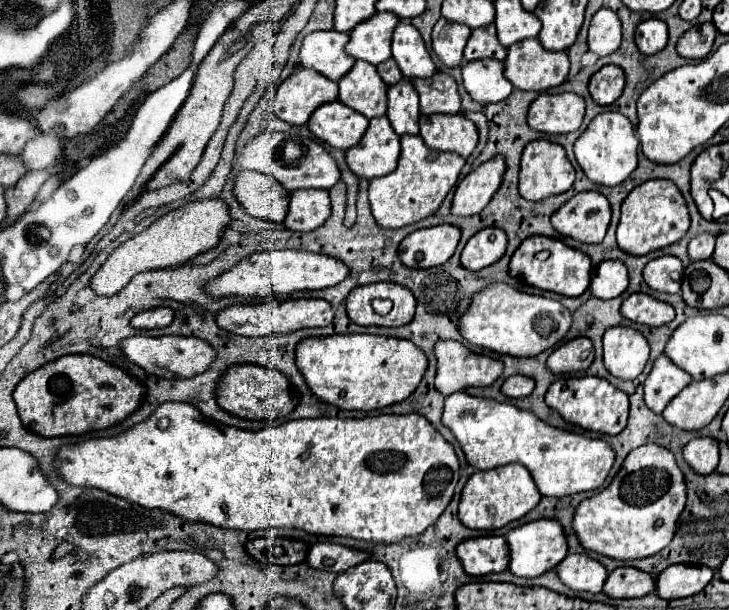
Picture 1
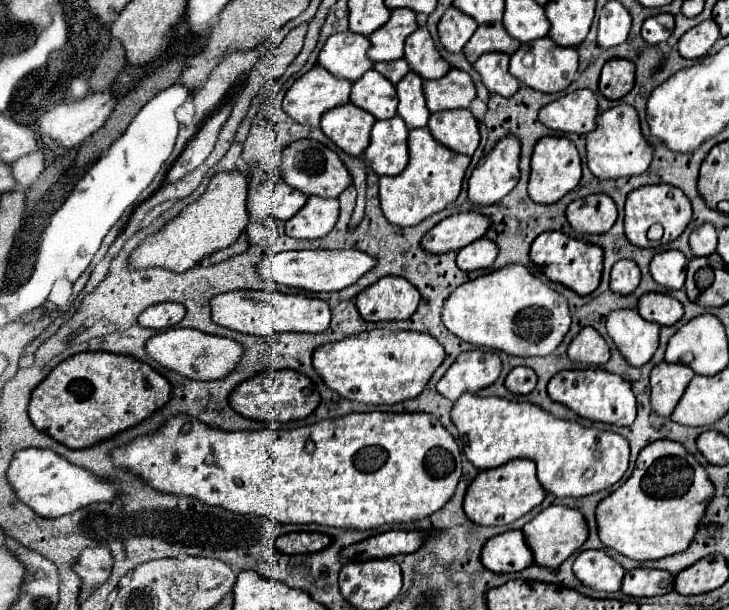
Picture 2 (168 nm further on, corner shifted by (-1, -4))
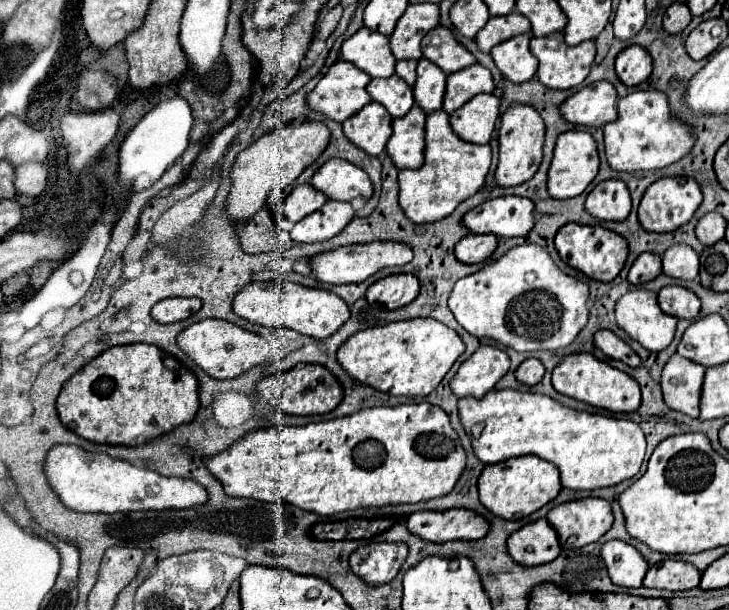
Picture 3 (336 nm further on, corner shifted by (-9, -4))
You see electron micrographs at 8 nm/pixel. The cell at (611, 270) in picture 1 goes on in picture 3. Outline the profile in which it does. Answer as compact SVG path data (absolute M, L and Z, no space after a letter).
M641 253L641 255L637 257L637 261L633 263L627 279L629 279L633 285L643 285L643 283L655 279L657 275L661 275L661 255Z

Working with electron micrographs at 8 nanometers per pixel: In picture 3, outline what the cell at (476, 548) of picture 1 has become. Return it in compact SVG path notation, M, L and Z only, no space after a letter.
M537 519L515 531L507 541L507 549L511 557L525 567L549 563L563 551L559 549L559 537L555 537L555 529L551 529L547 519Z

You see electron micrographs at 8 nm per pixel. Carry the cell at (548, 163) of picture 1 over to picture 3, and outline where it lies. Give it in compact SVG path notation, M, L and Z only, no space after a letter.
M567 131L561 133L555 145L555 155L549 167L549 193L555 199L571 199L581 195L599 171L599 151L591 133L587 131Z

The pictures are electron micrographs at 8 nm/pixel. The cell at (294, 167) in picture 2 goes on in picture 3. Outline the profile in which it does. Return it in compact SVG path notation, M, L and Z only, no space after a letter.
M329 159L313 175L311 185L315 185L315 189L325 193L329 199L339 201L353 201L355 197L369 199L373 195L369 175L345 159Z

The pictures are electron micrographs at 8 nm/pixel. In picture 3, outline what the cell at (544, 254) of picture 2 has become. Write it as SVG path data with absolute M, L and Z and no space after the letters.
M565 225L563 229L559 229L559 233L555 237L555 245L557 245L557 251L563 261L567 261L575 269L583 271L587 277L593 277L603 283L607 283L619 275L619 271L623 269L625 259L629 255L627 241L619 233L609 231L601 225L595 225L595 227L591 227L591 225Z

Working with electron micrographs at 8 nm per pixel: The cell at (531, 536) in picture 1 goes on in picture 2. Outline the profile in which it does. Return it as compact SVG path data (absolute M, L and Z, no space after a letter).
M553 505L545 511L541 511L533 521L529 521L523 529L525 543L533 553L533 565L545 567L545 569L555 569L559 567L565 559L569 559L587 539L587 525L577 509L569 509L565 505Z

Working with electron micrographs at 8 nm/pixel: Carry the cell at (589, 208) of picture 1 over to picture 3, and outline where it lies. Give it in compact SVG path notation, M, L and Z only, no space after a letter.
M623 181L599 183L587 197L585 209L601 221L623 221L631 211L631 195Z

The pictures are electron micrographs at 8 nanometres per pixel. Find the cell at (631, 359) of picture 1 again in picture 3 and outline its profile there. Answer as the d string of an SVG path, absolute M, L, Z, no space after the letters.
M633 289L629 293L625 293L617 305L615 305L615 319L617 319L617 325L637 343L641 343L645 349L657 353L657 351L663 351L671 341L673 341L673 335L675 335L675 327L677 327L677 317L671 317L667 313L663 313L659 309L659 303L657 303L657 293L655 291L649 291L649 289Z

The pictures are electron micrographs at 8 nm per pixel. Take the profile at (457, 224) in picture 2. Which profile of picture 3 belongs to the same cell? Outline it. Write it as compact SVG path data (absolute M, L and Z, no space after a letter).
M505 195L481 203L463 217L469 233L493 233L497 237L527 235L535 225L535 203L527 197Z

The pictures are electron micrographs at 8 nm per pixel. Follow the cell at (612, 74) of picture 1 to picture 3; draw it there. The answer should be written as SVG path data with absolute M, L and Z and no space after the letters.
M631 45L617 55L615 69L625 85L639 85L651 75L651 55L641 45Z

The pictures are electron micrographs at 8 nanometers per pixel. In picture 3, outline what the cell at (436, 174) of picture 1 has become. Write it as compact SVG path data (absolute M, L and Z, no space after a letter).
M443 109L427 117L425 139L423 167L399 171L399 205L413 223L433 223L451 215L461 201L473 197L485 185L491 167L491 145L475 145L459 139Z

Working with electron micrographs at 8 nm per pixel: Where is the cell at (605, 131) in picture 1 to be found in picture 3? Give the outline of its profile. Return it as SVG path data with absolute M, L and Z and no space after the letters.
M637 89L619 99L619 119L607 123L603 131L607 161L615 171L661 169L683 159L695 145L695 131L669 111L667 95L657 89Z

